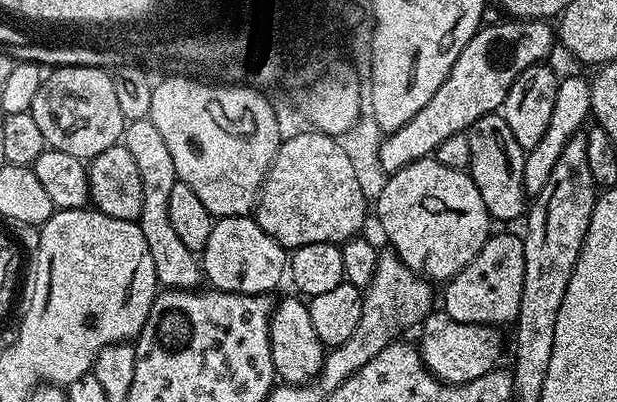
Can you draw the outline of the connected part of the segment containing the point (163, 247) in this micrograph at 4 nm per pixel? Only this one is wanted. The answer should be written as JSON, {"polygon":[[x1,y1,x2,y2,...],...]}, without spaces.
{"polygon":[[150,117,128,121,123,127,121,144,133,156,137,163,137,172,141,175,141,216,137,220,141,232,145,236,145,244,149,244,149,256,153,256,155,265,155,281,160,287,173,290,193,290,201,282,201,262,196,251,185,248,181,244,181,236,177,236,173,224,169,220,169,196,176,184,173,156,161,132,157,132]]}

